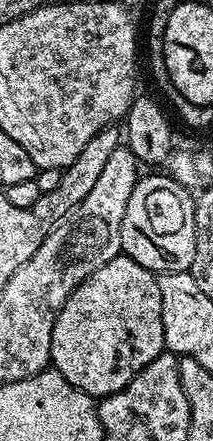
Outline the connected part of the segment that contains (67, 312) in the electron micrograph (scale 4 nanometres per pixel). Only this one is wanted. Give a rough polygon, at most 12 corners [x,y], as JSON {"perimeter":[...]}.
{"perimeter":[[119,255],[52,327],[50,360],[95,399],[166,349],[158,278]]}

